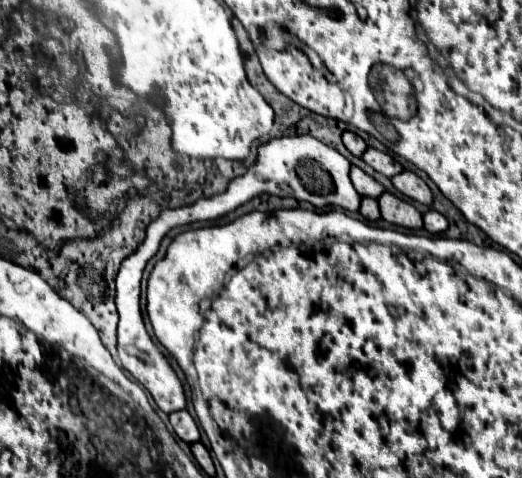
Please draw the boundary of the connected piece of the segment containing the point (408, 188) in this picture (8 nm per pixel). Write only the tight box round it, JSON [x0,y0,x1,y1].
[392,170,432,206]

